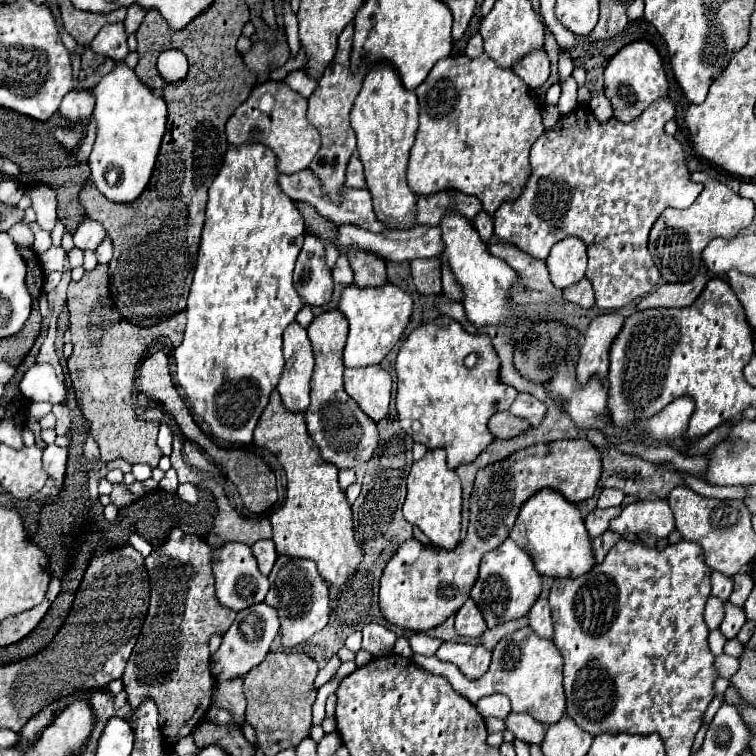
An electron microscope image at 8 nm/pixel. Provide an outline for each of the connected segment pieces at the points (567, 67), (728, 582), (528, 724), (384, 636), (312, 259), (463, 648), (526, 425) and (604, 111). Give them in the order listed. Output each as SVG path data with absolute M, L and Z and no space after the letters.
M560 48L560 82L568 78L574 70L574 58L566 48Z
M712 572L712 596L720 598L720 600L728 600L728 596L732 594L732 578L720 574L720 572Z
M510 714L510 716L506 718L506 728L508 728L510 732L514 732L514 736L516 736L518 740L522 740L522 742L526 742L526 744L538 744L538 746L542 744L544 734L546 734L544 724L536 722L530 714L522 714L522 716Z
M372 622L362 630L362 650L370 653L372 657L379 656L382 652L393 650L397 636L386 626Z
M312 234L304 236L304 246L294 268L294 288L308 306L324 306L332 298L334 282L324 262L324 244Z
M444 642L438 648L436 656L440 660L446 660L446 662L456 664L466 678L474 680L474 678L480 678L488 670L490 660L492 660L492 650L486 650L484 646Z
M498 412L494 414L494 418L490 418L490 432L500 440L516 438L526 430L530 430L530 422L524 418L512 416L510 412Z
M592 92L590 94L590 110L594 112L594 116L604 122L612 118L612 106L608 102L608 98L604 96L604 92Z

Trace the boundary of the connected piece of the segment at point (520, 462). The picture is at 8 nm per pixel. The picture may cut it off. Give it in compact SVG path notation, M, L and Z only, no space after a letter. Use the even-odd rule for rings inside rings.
M582 438L536 444L506 458L506 462L496 462L486 470L478 470L474 494L470 498L468 534L456 550L430 550L410 538L386 564L380 582L380 610L386 620L406 630L426 632L454 616L470 598L482 556L496 550L508 538L520 506L542 488L558 490L572 504L582 502L594 494L600 480L600 470L600 452Z

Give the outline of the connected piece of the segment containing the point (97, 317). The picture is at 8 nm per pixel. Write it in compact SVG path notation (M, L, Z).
M102 264L96 266L96 270L86 272L80 282L70 282L70 286L68 286L68 310L70 310L70 332L72 332L72 346L74 346L74 352L68 358L68 370L70 370L70 378L72 378L74 392L76 392L78 406L82 410L84 418L90 422L90 434L100 448L100 460L110 462L110 460L122 458L130 464L144 462L144 464L156 468L158 460L162 456L162 452L156 444L158 424L138 420L138 416L134 412L136 410L136 406L134 406L136 378L134 376L138 372L140 362L146 358L148 350L152 348L152 344L156 340L168 338L168 340L172 340L172 348L180 346L186 326L186 314L180 312L180 314L172 316L170 320L160 322L158 326L152 326L152 328L138 328L130 322L126 322L114 310L114 302L112 302L110 292L108 292L108 266L102 266Z

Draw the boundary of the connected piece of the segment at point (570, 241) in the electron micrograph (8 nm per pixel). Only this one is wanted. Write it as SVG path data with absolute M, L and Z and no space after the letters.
M570 236L554 244L550 256L546 258L546 266L554 286L566 288L580 282L586 272L586 260L586 246L580 238Z

